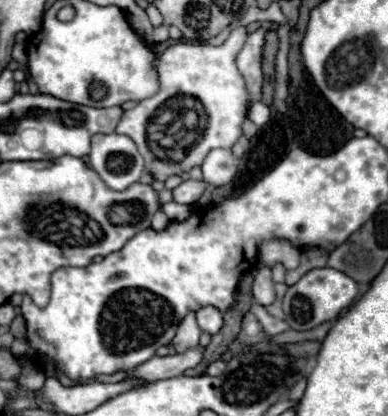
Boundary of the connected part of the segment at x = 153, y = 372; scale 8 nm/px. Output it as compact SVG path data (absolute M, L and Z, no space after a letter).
M197 345L193 349L187 349L185 353L175 353L175 355L167 355L167 357L155 355L147 363L133 369L129 377L137 377L143 381L159 381L159 379L177 377L177 375L183 375L185 369L197 367L203 359L203 353L205 353L205 349L201 345Z

